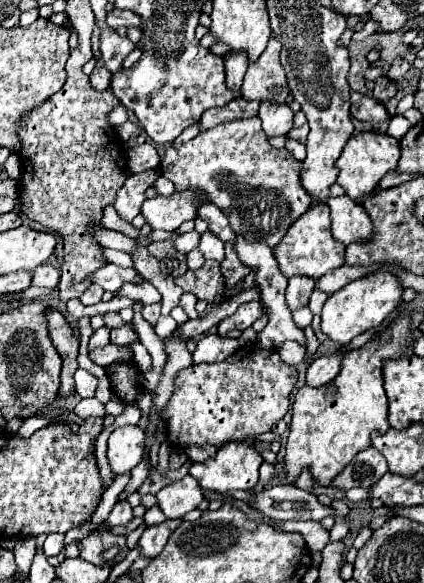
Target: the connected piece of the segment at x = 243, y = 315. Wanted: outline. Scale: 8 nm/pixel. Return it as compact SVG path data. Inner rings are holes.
M259 301L243 303L243 305L235 311L235 315L231 315L231 317L227 317L227 319L223 319L223 321L219 323L217 335L219 335L219 337L227 337L227 333L233 331L233 329L243 331L243 329L251 327L253 321L259 319L259 317L261 317L261 303L259 303Z

